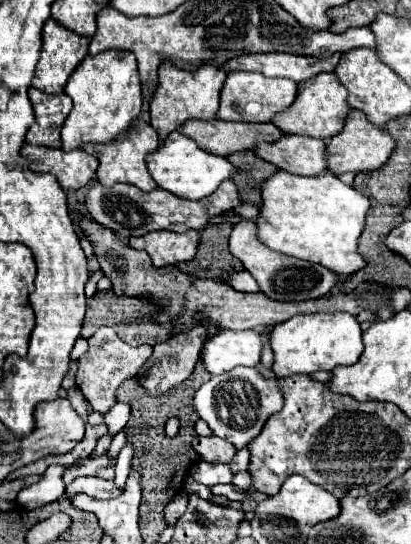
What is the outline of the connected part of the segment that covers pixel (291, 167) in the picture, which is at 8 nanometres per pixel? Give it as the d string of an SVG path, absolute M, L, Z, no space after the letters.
M283 135L275 143L259 143L253 149L261 159L277 165L279 169L293 175L319 175L325 167L325 141L303 137L303 135Z

